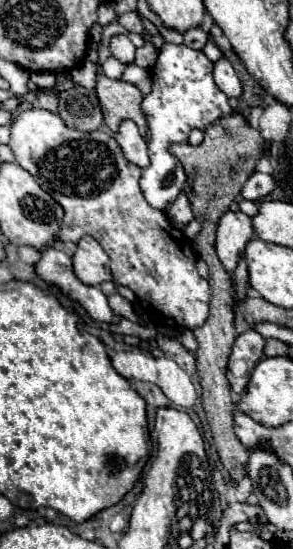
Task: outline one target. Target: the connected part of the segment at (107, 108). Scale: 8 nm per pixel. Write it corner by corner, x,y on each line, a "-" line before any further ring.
105,73
97,75
97,99
105,117
105,125
111,131
119,129
119,123
125,119
131,119
137,123
143,137
147,137
147,125
145,125
145,113
141,113
141,97
143,93
139,87
127,81
109,79

